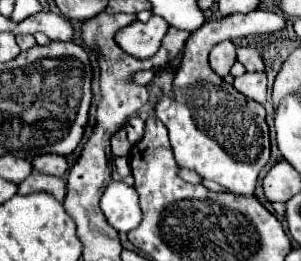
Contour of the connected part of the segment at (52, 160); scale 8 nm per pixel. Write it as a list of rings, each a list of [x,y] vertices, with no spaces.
[[[41,154],[41,156],[33,158],[33,168],[43,174],[65,176],[69,170],[69,164],[67,164],[67,158],[61,154]]]

